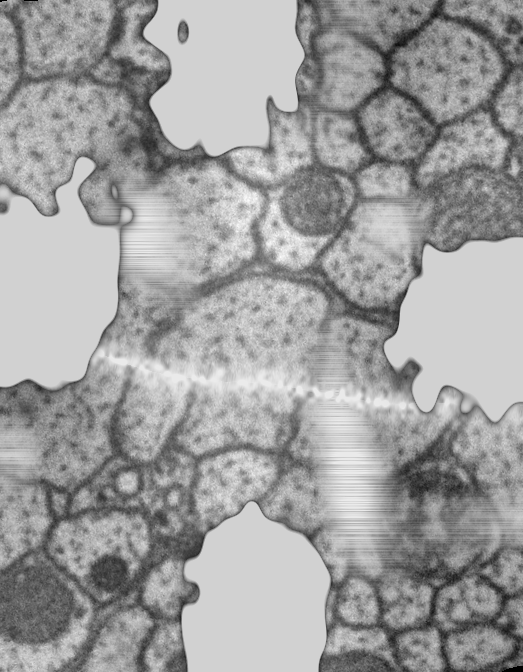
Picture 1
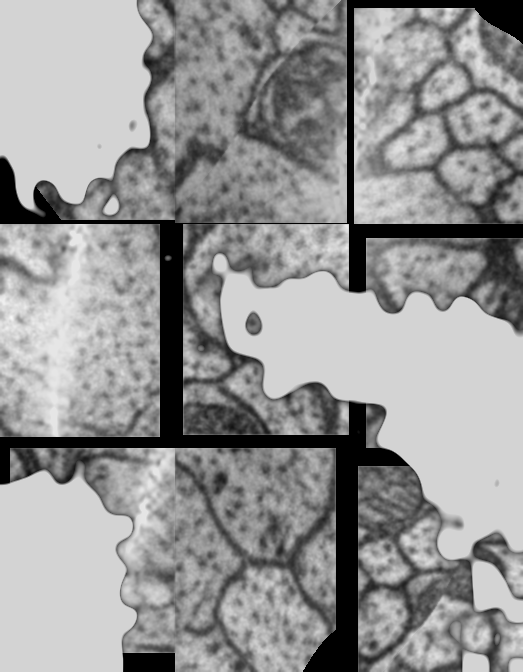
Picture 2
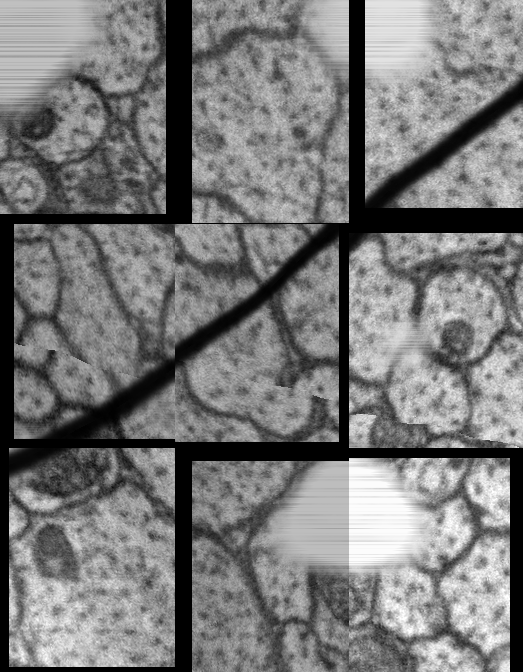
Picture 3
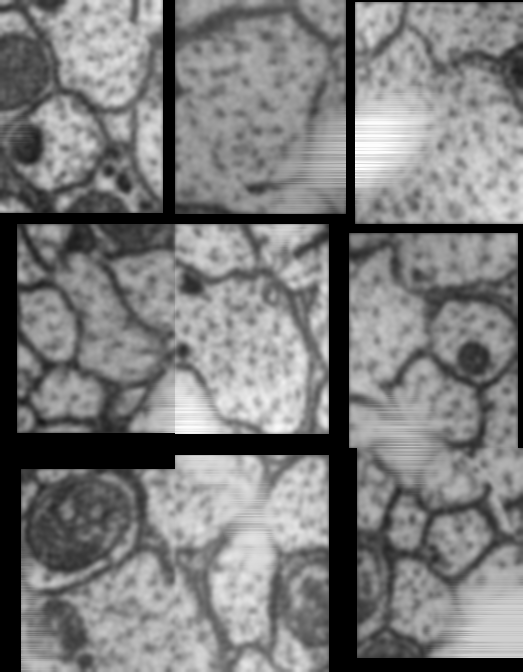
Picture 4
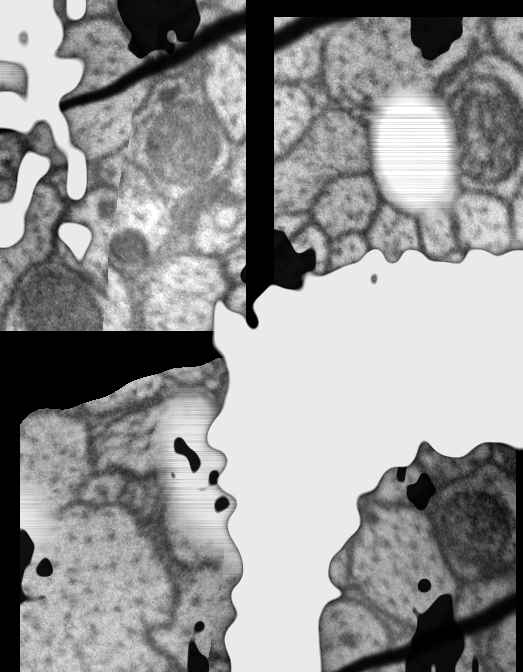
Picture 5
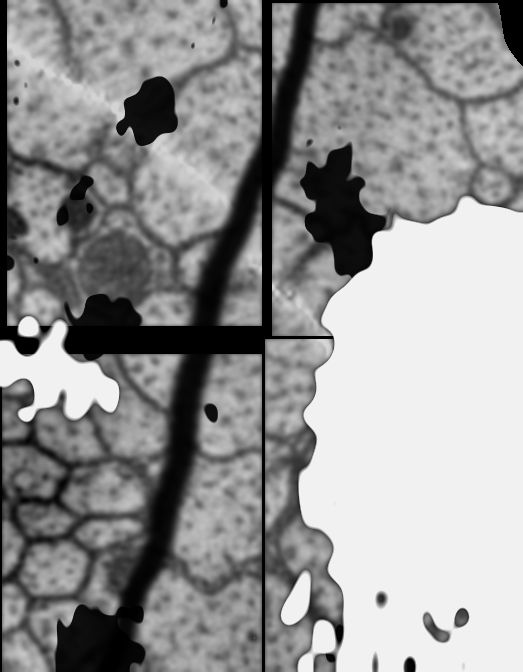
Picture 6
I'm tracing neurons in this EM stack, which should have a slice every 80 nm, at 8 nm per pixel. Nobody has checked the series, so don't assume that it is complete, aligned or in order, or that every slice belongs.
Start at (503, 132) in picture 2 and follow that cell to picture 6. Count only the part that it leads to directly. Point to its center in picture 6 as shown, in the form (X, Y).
(25, 473)

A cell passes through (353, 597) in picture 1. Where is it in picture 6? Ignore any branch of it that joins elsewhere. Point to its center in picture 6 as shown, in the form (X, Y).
(41, 520)

